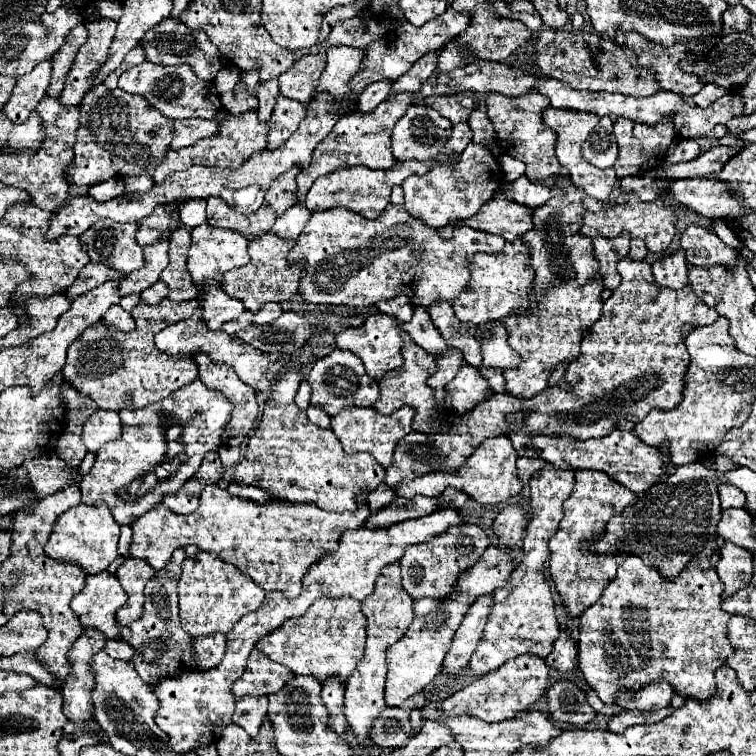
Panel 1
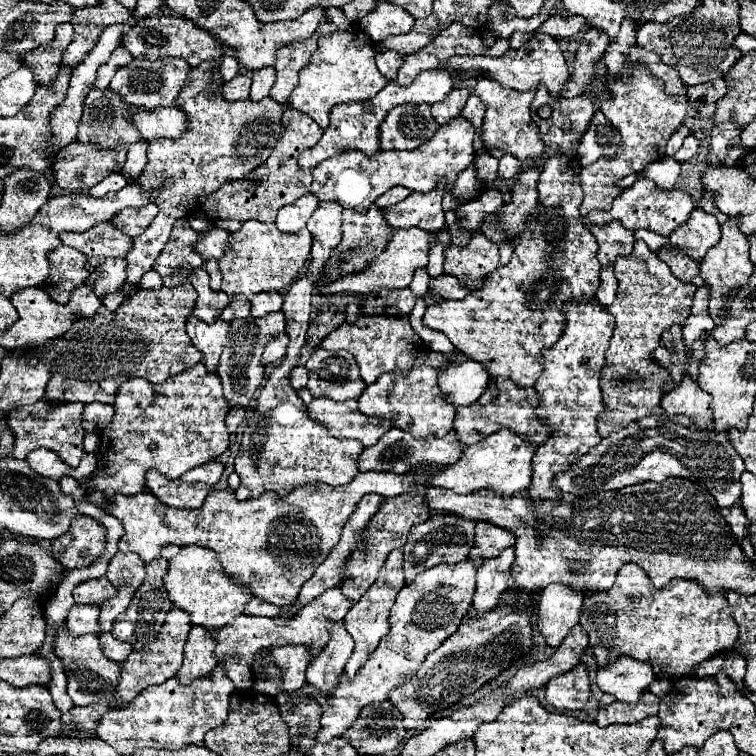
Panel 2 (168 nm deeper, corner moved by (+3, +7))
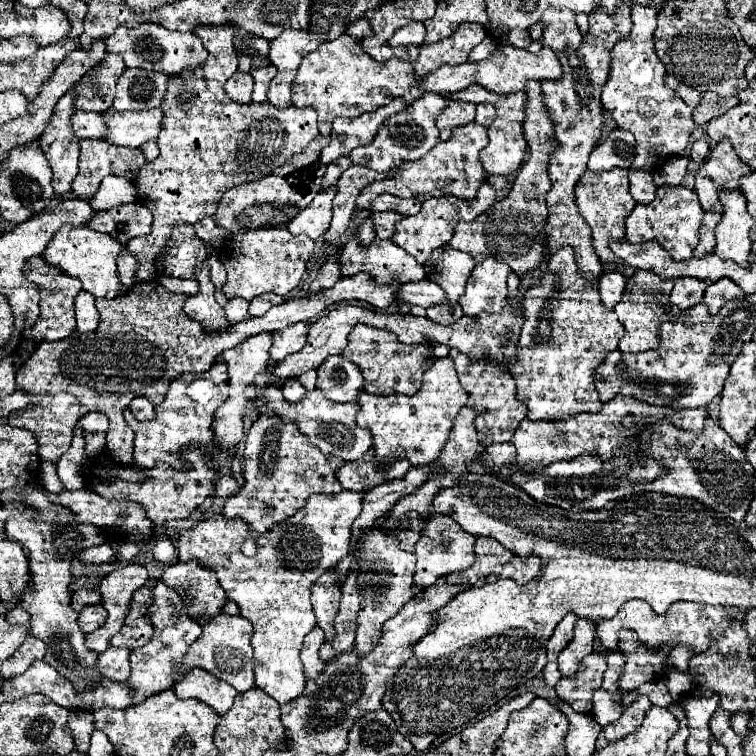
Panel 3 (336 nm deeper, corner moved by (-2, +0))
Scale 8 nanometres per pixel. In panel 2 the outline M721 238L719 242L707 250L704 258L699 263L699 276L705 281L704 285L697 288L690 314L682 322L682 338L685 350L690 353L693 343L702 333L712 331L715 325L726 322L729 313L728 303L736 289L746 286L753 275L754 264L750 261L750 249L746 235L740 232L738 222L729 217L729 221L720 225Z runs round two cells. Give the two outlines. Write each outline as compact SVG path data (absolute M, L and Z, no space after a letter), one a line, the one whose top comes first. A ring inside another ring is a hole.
M729 217L729 221L720 225L721 238L719 242L707 250L704 258L699 263L699 276L708 286L708 313L715 325L726 322L729 313L728 303L736 289L746 286L753 275L754 264L750 261L750 249L746 235L740 232L738 222Z
M702 285L697 288L690 314L682 322L682 338L685 350L690 353L693 343L698 340L702 333L712 331L715 323L708 313L708 286Z

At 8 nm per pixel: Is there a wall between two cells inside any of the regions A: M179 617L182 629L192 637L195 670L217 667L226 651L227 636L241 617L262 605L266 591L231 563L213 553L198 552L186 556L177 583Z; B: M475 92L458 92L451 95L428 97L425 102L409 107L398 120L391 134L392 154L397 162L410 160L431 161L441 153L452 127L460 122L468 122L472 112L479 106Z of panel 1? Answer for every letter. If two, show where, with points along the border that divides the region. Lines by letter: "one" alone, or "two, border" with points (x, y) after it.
A: two, border (227, 635), (221, 632), (213, 632), (209, 635), (198, 635), (193, 638)
B: two, border (424, 104), (427, 104), (447, 118), (452, 126)

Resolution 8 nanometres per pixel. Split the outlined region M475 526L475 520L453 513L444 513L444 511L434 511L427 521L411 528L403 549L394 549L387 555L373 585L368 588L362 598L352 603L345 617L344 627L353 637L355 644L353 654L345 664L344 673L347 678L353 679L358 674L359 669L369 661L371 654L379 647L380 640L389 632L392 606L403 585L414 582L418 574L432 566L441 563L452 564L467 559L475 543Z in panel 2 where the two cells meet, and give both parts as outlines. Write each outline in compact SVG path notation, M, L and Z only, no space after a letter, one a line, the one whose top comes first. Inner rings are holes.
M434 511L427 521L413 526L403 546L404 562L402 570L405 583L414 582L418 574L441 563L456 563L469 557L473 543L475 543L476 521L458 516L453 513Z
M394 549L387 555L383 566L379 569L377 579L373 582L367 592L359 598L357 602L352 603L351 609L345 617L345 628L354 640L354 651L349 661L345 664L344 673L347 678L353 679L358 674L359 669L369 661L369 657L377 647L380 640L389 632L391 628L390 613L395 604L397 594L403 588L405 577L402 570L404 562L403 549Z

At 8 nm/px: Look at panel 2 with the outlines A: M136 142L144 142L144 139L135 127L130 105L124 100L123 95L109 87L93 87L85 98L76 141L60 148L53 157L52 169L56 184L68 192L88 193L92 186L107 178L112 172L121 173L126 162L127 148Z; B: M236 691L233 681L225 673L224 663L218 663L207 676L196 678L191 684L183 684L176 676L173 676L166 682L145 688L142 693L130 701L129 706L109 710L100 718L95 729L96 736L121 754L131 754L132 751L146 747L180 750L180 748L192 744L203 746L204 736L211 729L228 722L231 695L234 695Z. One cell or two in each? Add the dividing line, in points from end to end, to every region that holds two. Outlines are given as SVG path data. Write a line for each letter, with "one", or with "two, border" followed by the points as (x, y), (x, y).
A: two, border (76, 141), (107, 149), (126, 148)
B: one

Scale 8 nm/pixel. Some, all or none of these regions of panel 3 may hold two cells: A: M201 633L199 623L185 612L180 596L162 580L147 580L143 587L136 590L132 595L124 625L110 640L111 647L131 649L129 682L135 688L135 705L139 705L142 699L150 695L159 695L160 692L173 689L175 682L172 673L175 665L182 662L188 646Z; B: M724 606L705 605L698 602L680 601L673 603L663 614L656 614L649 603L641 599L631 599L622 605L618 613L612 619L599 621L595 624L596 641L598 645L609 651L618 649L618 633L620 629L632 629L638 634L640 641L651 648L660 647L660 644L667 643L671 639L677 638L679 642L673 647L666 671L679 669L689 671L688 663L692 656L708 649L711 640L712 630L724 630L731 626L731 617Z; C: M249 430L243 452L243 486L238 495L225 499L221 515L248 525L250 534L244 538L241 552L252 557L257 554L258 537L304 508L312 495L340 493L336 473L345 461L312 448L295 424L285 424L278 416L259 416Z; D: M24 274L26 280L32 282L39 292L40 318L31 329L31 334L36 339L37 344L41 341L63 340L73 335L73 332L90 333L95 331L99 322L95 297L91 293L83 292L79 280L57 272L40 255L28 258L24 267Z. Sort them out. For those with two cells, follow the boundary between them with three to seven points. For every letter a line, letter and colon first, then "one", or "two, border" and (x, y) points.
A: two, border (157, 581), (151, 589), (151, 602), (148, 607), (152, 634), (142, 646), (131, 650)
B: one
C: one
D: two, border (82, 292), (74, 300), (75, 331)

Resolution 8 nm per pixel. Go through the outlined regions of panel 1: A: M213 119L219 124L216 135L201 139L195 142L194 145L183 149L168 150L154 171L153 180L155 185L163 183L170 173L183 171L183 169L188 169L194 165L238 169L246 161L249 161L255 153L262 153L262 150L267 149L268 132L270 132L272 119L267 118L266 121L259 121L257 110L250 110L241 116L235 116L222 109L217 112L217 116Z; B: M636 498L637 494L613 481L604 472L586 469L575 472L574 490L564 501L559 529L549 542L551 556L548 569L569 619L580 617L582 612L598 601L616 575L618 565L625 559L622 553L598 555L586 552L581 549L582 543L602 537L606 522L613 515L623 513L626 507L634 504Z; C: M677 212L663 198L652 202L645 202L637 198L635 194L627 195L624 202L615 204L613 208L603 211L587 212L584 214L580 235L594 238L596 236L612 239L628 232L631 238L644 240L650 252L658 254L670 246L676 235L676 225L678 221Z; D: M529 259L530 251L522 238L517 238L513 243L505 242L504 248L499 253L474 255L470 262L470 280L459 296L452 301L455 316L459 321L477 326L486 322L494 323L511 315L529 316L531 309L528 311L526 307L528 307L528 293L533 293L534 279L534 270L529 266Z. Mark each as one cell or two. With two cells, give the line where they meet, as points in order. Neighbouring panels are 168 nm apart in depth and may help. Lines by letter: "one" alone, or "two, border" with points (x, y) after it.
A: one
B: one
C: one
D: one

